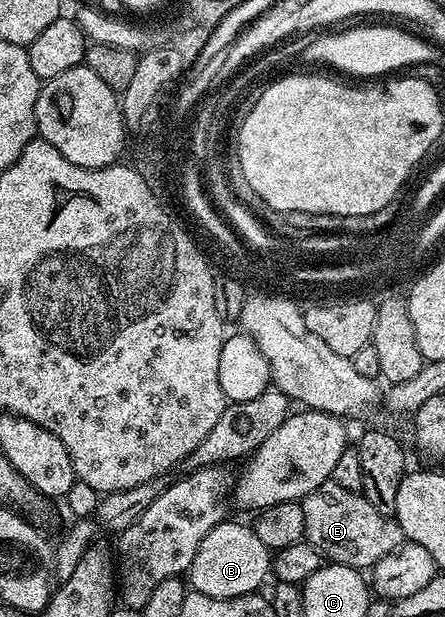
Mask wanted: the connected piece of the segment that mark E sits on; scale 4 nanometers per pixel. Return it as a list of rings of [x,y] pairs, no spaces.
[[[332,480],[322,483],[322,487],[304,497],[302,515],[306,517],[304,540],[319,551],[321,558],[361,571],[371,570],[382,555],[388,555],[406,540],[395,516],[383,517],[364,498],[363,492],[351,493]]]

